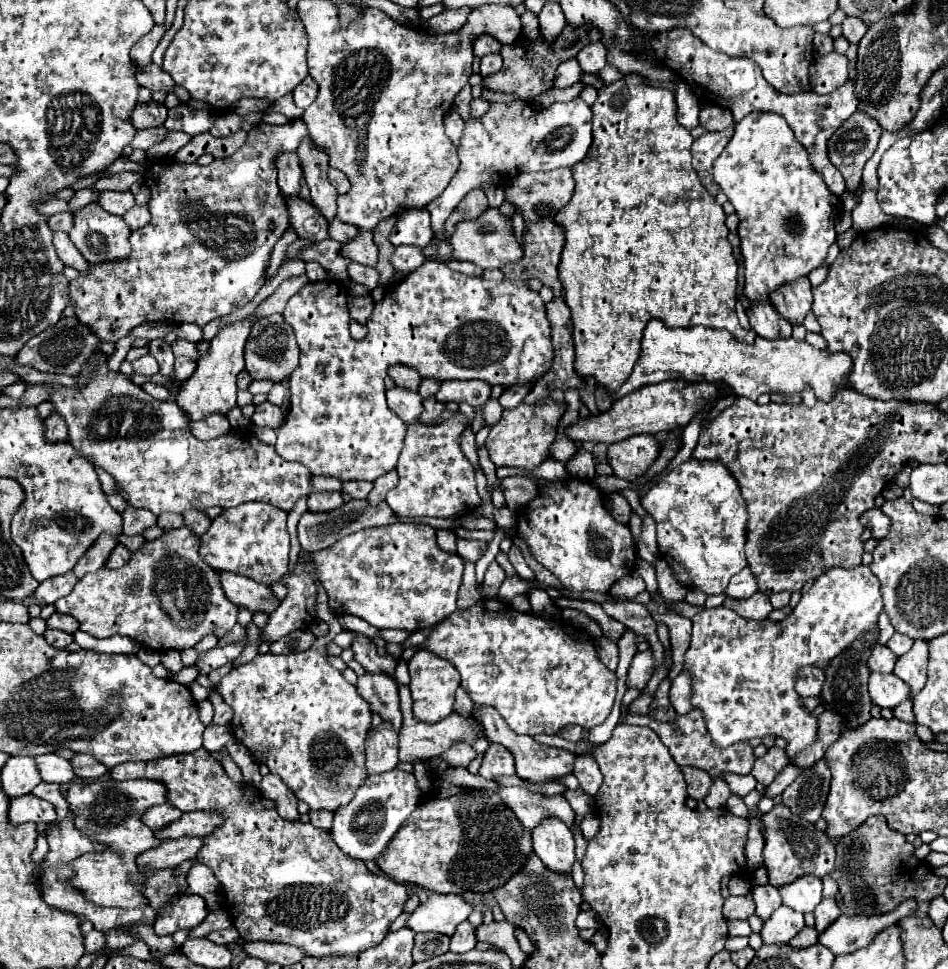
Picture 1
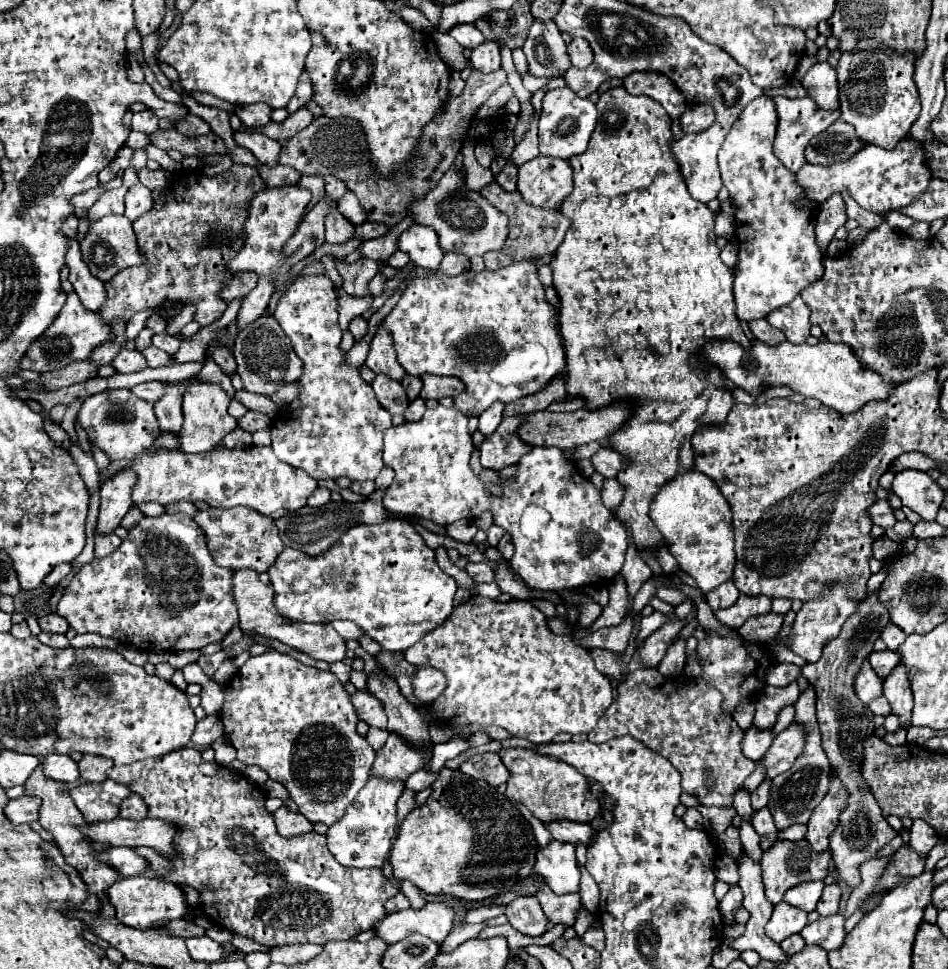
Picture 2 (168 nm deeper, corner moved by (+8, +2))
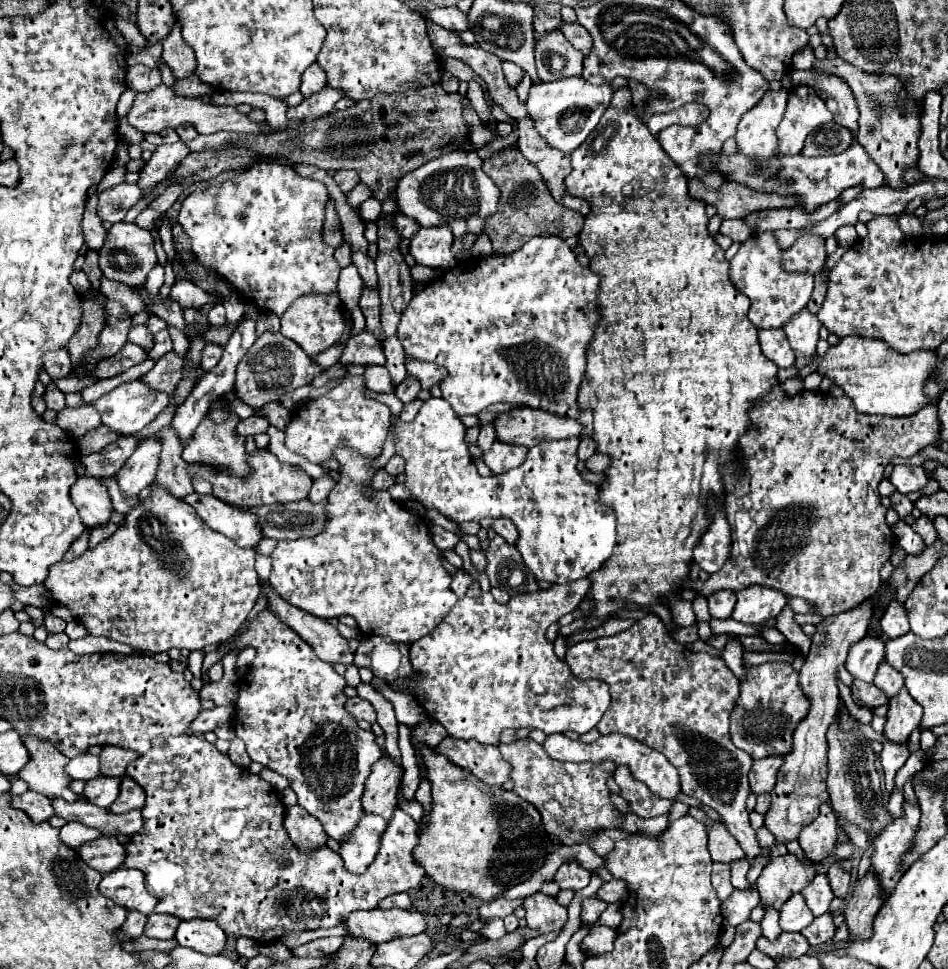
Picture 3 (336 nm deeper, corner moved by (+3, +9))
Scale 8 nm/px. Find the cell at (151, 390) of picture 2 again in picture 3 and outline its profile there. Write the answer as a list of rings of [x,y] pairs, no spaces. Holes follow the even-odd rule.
[[[169,351],[167,355],[163,355],[155,363],[155,367],[149,373],[145,373],[141,377],[141,381],[145,385],[153,387],[155,391],[161,391],[161,393],[171,395],[177,389],[181,377],[183,377],[181,371],[183,371],[183,359],[179,359],[173,351]]]

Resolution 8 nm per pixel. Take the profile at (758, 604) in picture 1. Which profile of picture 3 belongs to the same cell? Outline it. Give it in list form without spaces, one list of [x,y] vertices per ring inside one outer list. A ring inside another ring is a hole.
[[[745,587],[737,593],[737,605],[733,609],[733,619],[741,623],[763,623],[777,617],[785,607],[787,597],[769,587]]]

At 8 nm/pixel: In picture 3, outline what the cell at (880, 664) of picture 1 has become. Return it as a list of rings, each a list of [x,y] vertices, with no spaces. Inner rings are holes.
[[[883,661],[875,675],[875,685],[881,691],[885,691],[887,697],[893,697],[903,687],[903,675],[899,671],[895,671],[895,667],[891,667],[887,661]]]

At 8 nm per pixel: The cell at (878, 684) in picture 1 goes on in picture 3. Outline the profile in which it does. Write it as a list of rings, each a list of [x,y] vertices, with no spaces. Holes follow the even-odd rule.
[[[863,637],[859,643],[851,647],[845,667],[855,679],[873,683],[877,667],[883,661],[883,657],[885,657],[885,643],[881,639]]]

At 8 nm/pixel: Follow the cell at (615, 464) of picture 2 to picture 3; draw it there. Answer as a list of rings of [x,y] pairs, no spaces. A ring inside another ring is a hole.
[[[593,453],[587,459],[587,469],[593,473],[603,473],[609,465],[611,465],[611,457],[607,457],[605,453]]]

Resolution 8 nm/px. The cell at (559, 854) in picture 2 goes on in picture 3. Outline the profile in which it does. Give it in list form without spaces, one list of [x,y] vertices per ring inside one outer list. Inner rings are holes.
[[[575,859],[563,861],[563,865],[557,869],[557,873],[553,877],[553,881],[561,889],[573,889],[573,891],[579,891],[579,889],[587,887],[589,879],[591,879],[591,871],[583,869],[579,865],[579,861],[575,861]]]

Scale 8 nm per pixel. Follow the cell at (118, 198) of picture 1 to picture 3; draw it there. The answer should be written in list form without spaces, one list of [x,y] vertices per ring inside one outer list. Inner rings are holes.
[[[119,183],[99,193],[97,215],[101,221],[117,223],[123,221],[127,211],[141,199],[141,191],[135,183]]]

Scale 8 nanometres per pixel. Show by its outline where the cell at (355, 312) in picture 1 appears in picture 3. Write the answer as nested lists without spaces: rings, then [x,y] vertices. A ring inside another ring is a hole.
[[[363,329],[361,333],[353,335],[347,341],[347,347],[345,347],[339,363],[345,363],[345,365],[351,365],[351,363],[385,365],[383,347],[381,347],[381,343],[377,343],[377,339],[375,339],[375,335],[371,335],[371,331]]]

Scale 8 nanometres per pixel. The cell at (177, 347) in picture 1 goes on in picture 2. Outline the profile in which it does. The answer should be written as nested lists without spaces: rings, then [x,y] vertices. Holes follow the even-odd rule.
[[[160,332],[160,334],[154,334],[152,338],[152,344],[160,350],[164,350],[166,354],[174,354],[180,346],[180,340],[176,336],[170,336],[168,332]]]

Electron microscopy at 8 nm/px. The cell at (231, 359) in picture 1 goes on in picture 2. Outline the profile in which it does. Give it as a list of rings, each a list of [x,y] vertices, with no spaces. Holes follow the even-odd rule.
[[[190,384],[182,402],[184,410],[184,426],[178,438],[182,452],[196,454],[196,452],[210,452],[224,446],[224,436],[236,428],[236,418],[228,414],[230,396],[216,384]]]

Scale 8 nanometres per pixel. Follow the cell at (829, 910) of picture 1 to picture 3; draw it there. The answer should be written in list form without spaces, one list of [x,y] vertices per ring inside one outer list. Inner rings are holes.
[[[835,863],[835,865],[831,865],[827,877],[829,877],[829,883],[831,883],[831,889],[833,889],[835,897],[845,899],[845,895],[847,895],[847,891],[849,891],[849,873],[843,871],[843,869]]]

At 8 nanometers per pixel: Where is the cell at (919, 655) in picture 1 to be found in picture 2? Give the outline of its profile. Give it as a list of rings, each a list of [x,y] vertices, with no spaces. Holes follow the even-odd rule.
[[[900,664],[884,682],[884,696],[890,702],[894,716],[898,716],[902,728],[910,728],[910,712],[912,712],[912,690],[906,678],[906,668]]]

